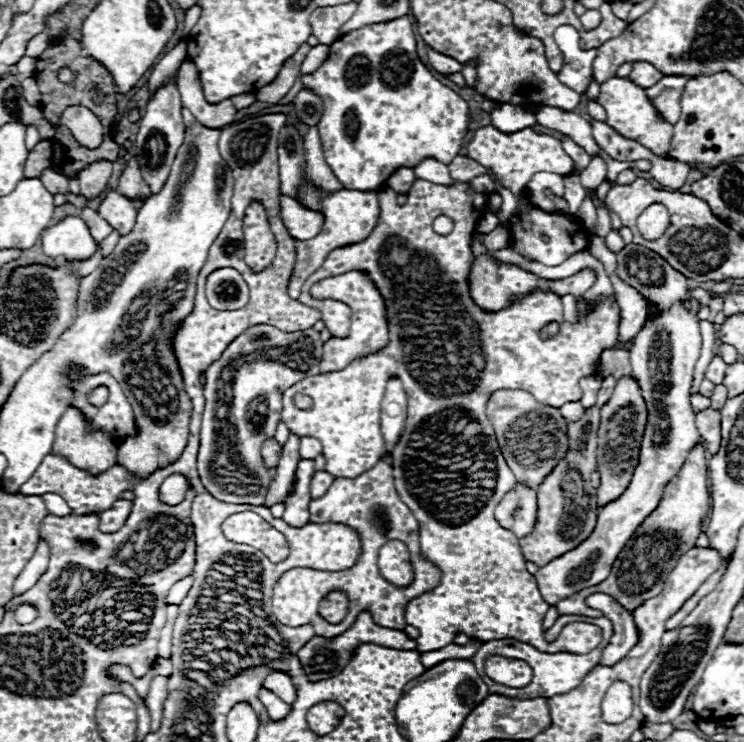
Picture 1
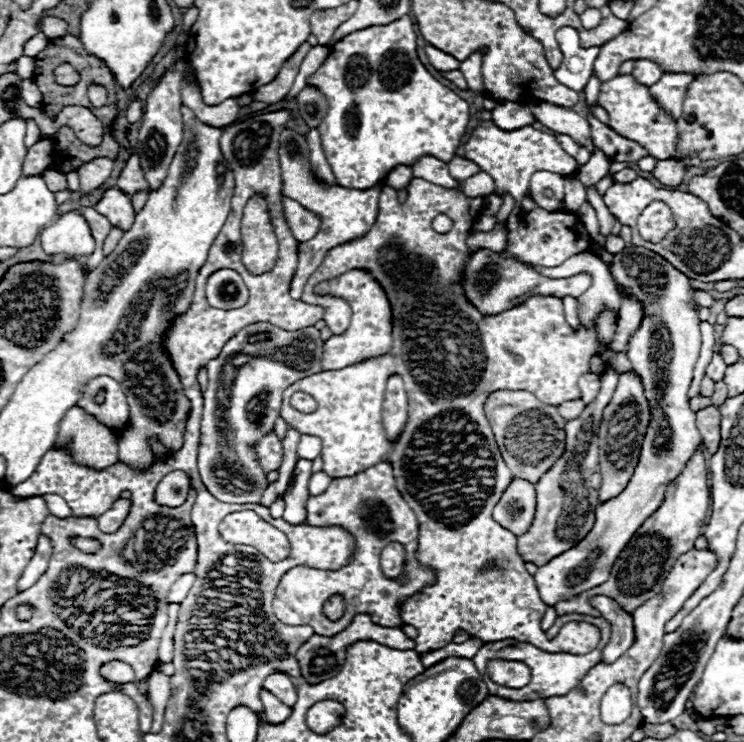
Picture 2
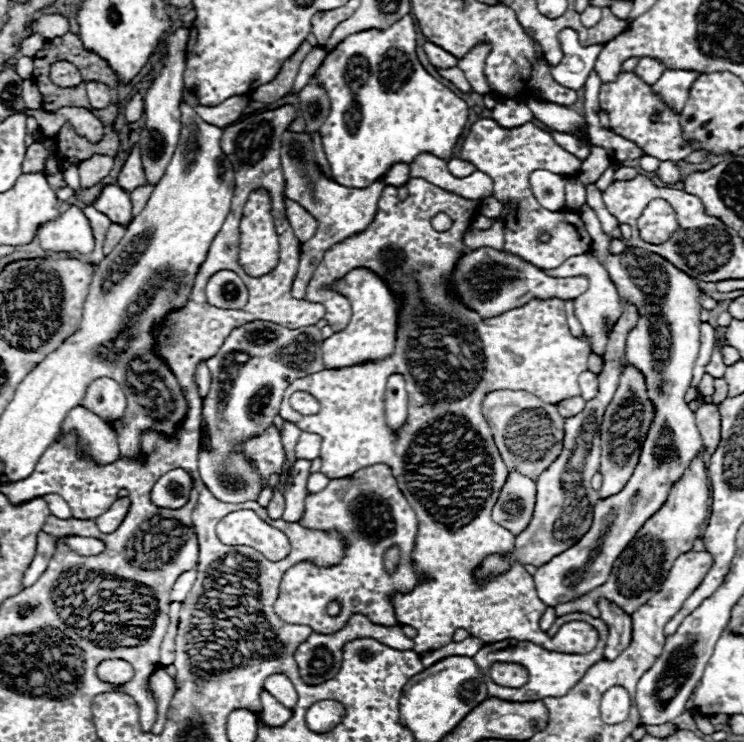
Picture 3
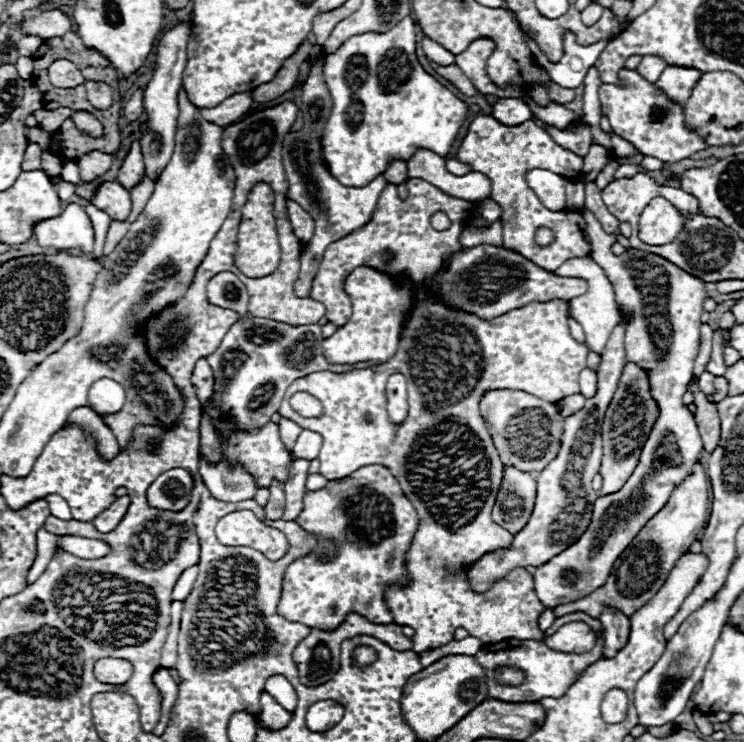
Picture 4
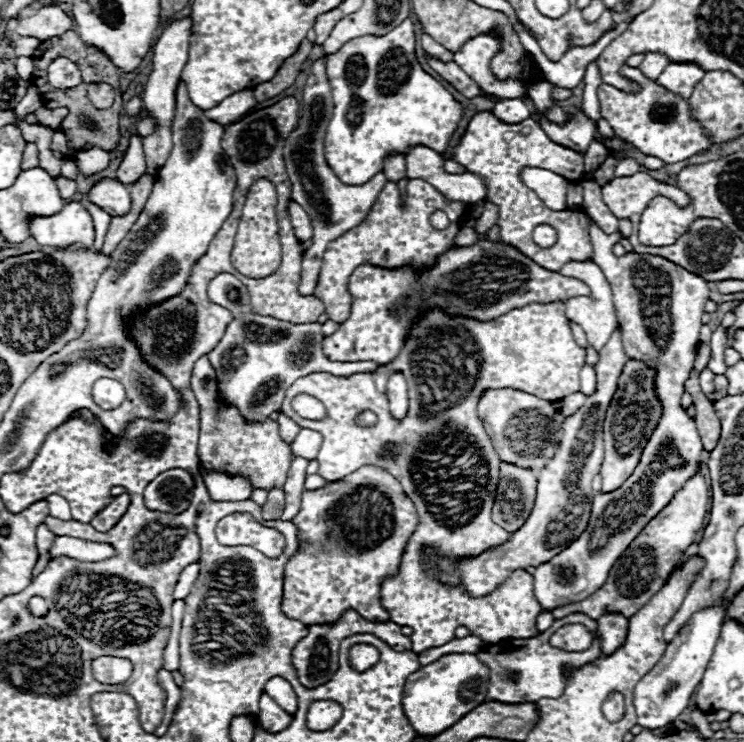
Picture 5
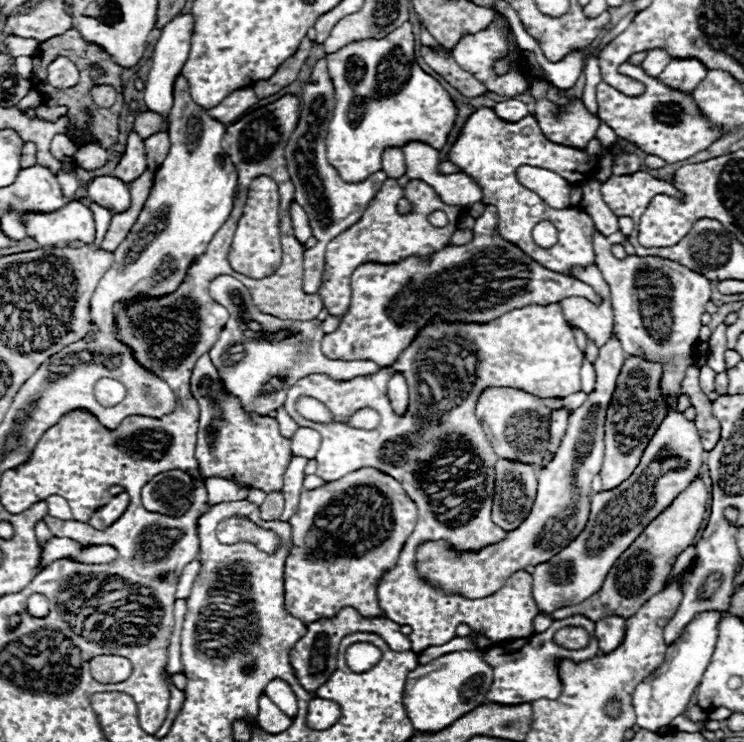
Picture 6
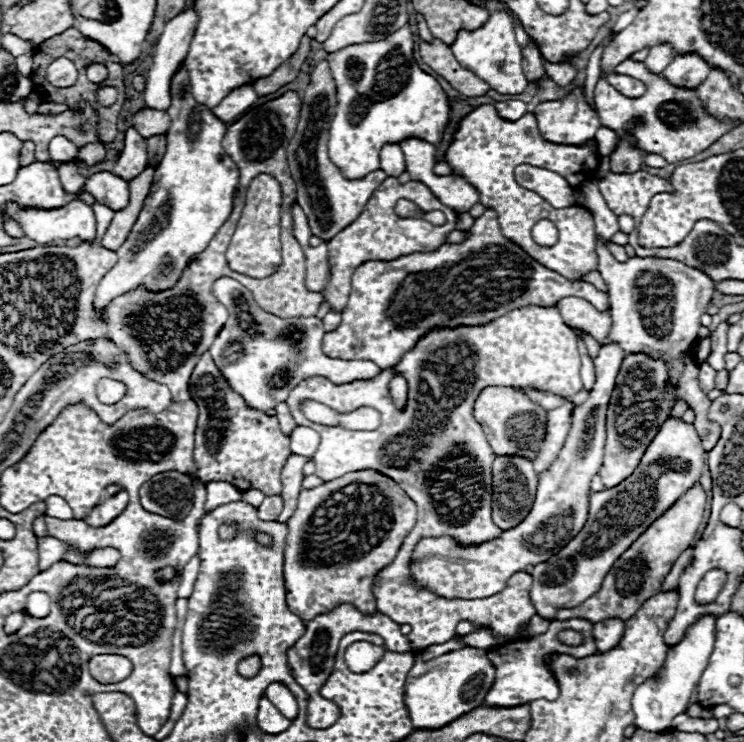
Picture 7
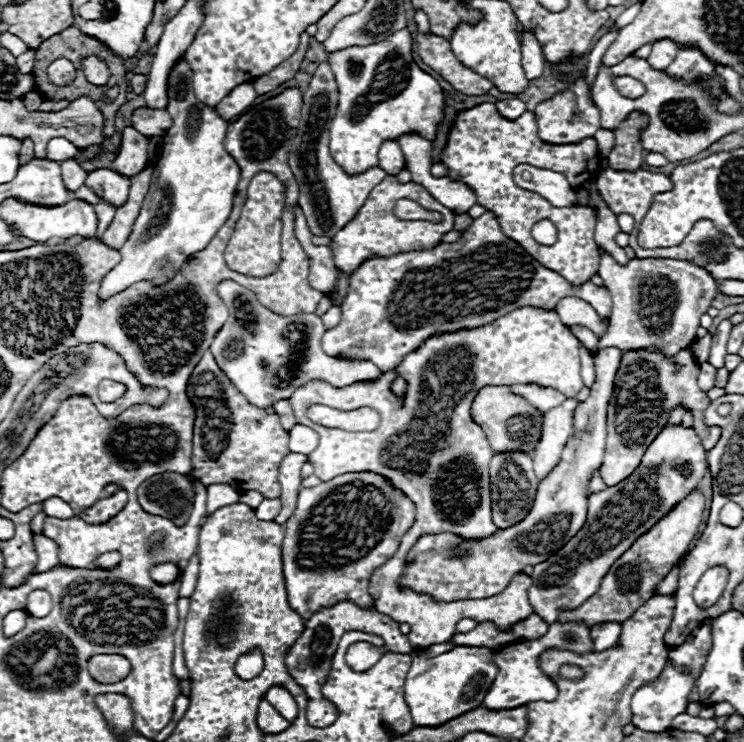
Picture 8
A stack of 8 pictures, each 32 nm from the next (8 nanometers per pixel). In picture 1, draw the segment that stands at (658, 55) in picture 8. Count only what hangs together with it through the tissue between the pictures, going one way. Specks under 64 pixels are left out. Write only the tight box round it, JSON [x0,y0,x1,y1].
[630,64,662,88]

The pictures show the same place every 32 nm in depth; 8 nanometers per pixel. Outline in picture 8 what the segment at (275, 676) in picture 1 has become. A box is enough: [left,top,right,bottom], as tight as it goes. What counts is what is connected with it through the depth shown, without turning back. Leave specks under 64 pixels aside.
[264,686,298,720]

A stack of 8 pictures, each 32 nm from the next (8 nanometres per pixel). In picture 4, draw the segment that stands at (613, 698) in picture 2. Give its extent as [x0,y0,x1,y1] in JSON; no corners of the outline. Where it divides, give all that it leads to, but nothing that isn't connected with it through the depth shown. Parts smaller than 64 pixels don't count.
[600,688,628,724]

